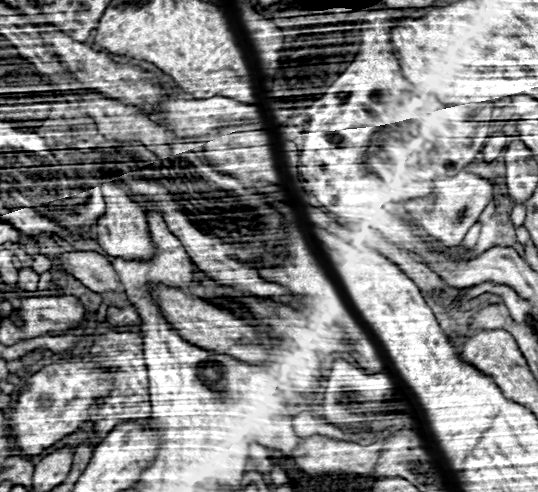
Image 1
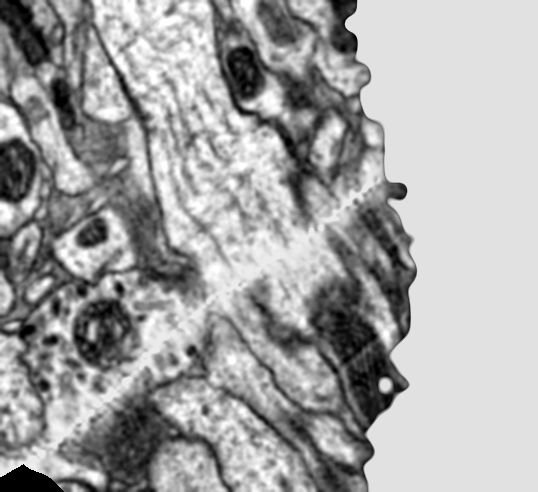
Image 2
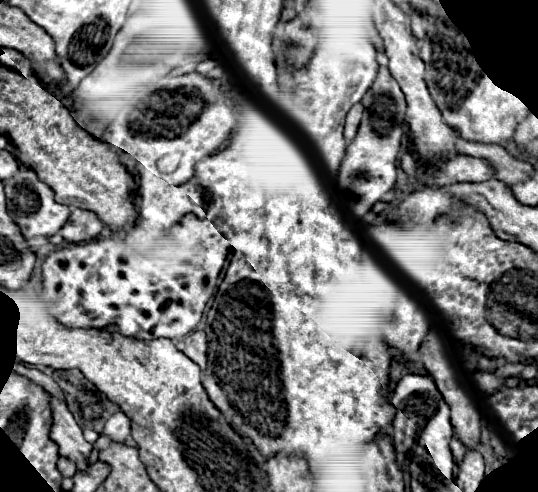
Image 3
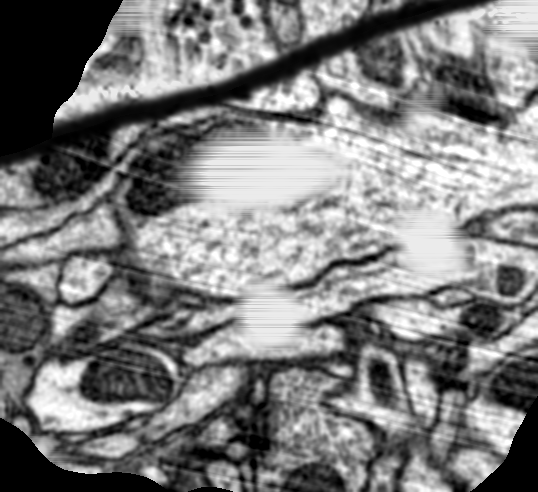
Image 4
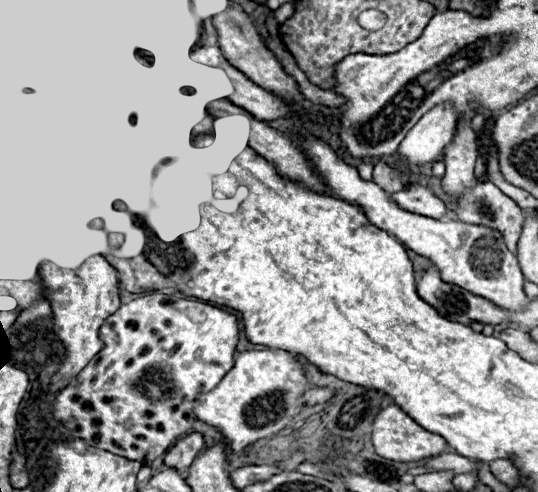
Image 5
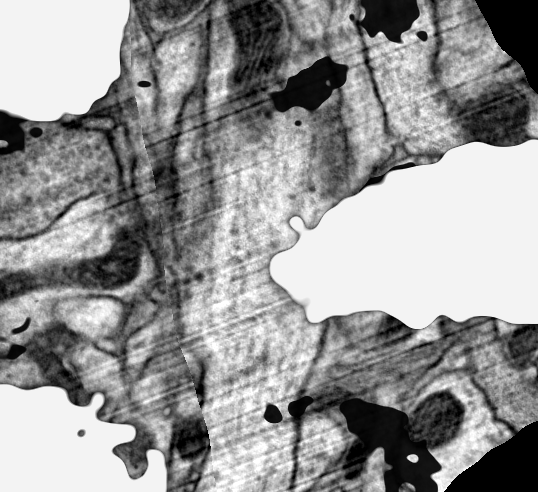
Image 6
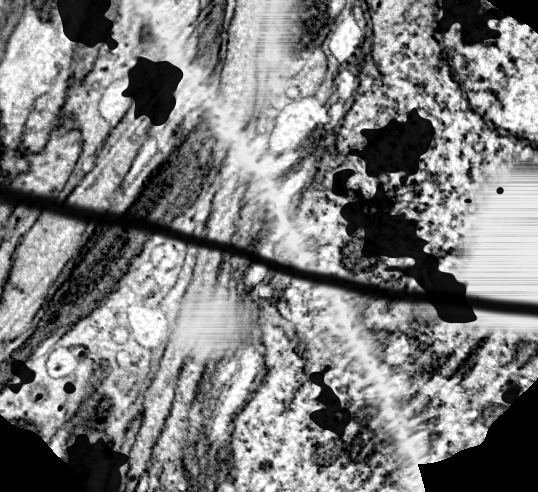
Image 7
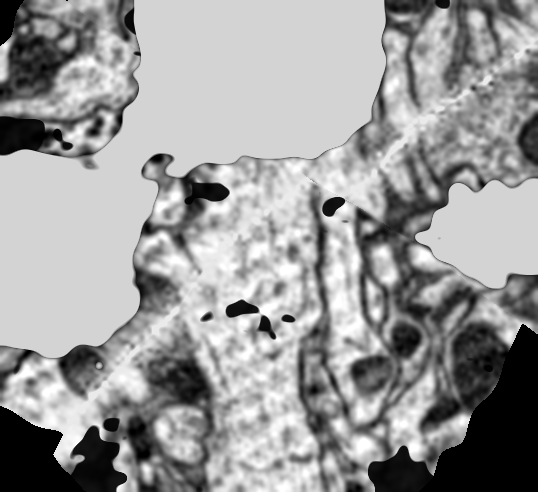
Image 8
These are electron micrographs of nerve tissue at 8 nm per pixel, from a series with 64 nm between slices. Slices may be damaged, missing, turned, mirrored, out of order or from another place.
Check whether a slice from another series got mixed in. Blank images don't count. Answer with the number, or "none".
7

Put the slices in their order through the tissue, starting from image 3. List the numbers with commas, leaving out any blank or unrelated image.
3, 4, 8, 5, 6, 2, 1

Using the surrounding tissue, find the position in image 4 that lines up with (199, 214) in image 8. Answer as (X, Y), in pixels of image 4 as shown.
(315, 117)

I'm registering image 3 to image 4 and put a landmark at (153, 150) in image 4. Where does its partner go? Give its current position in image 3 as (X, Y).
(228, 394)

